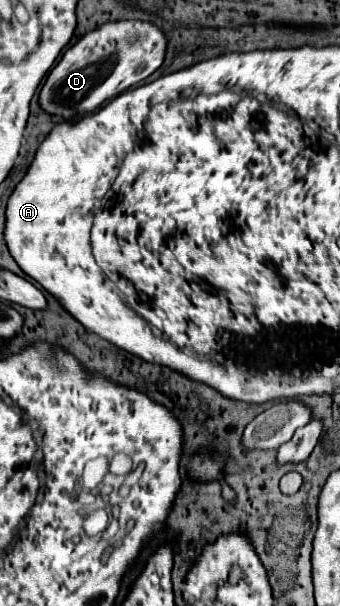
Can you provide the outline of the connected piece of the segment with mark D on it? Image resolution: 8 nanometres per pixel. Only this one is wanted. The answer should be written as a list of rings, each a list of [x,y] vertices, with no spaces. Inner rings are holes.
[[[117,20],[85,34],[75,46],[67,48],[61,62],[51,70],[41,88],[39,104],[45,112],[73,118],[81,112],[97,110],[105,100],[119,96],[137,82],[151,76],[165,60],[167,36],[145,20]]]

